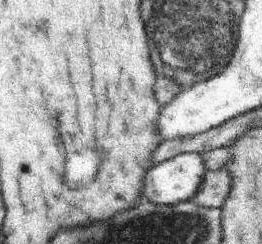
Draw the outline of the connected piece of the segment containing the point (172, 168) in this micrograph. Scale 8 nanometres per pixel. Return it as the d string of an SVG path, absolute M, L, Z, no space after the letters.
M182 153L152 165L143 180L143 199L168 206L190 201L207 172L202 157L198 153Z

